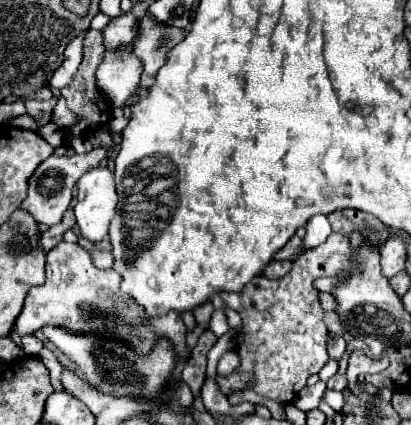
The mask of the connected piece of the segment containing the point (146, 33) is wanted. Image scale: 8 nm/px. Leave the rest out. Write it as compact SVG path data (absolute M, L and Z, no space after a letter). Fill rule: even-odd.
M143 16L139 24L139 36L135 40L135 54L143 60L141 86L151 88L161 64L165 64L167 52L185 38L183 30L173 30L169 26L157 26L151 18Z

